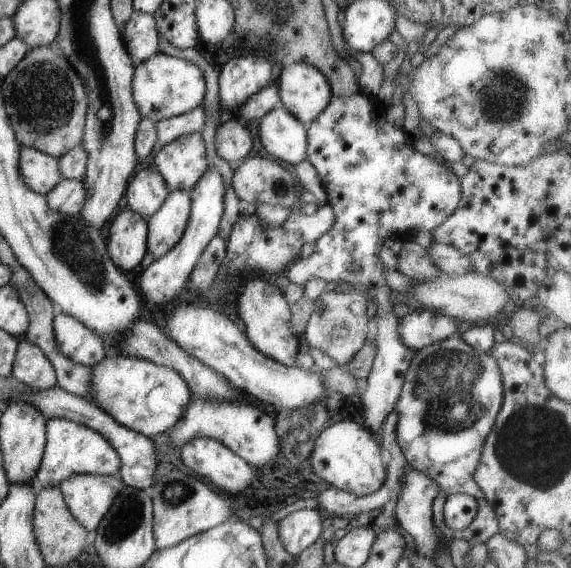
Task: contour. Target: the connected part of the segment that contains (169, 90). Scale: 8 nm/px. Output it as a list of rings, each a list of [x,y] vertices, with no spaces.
[[[156,51],[150,57],[134,64],[131,81],[132,99],[141,120],[158,123],[163,119],[190,111],[201,104],[204,95],[202,71],[192,63]]]

